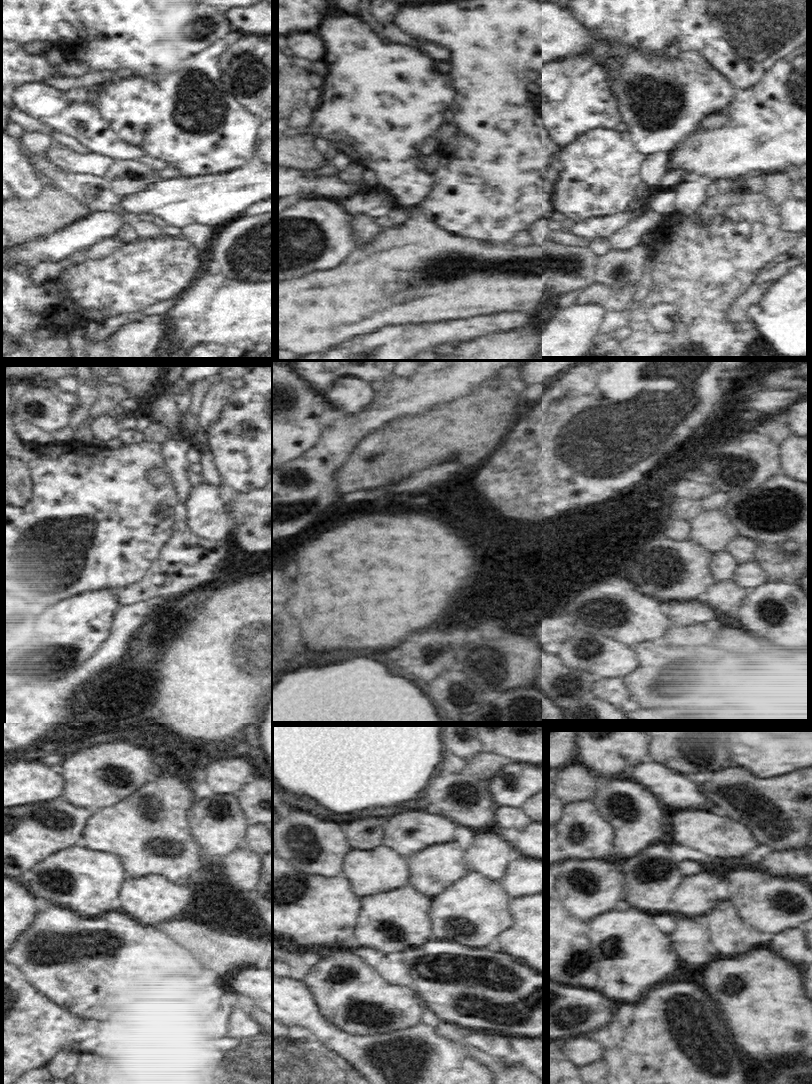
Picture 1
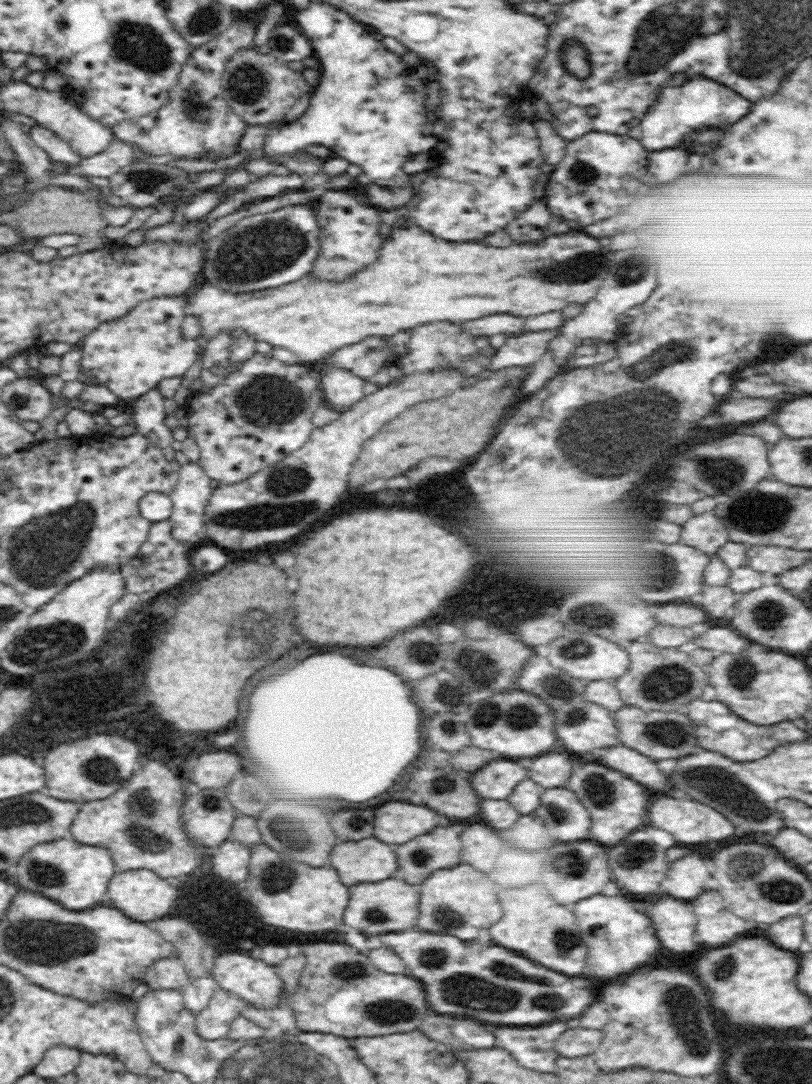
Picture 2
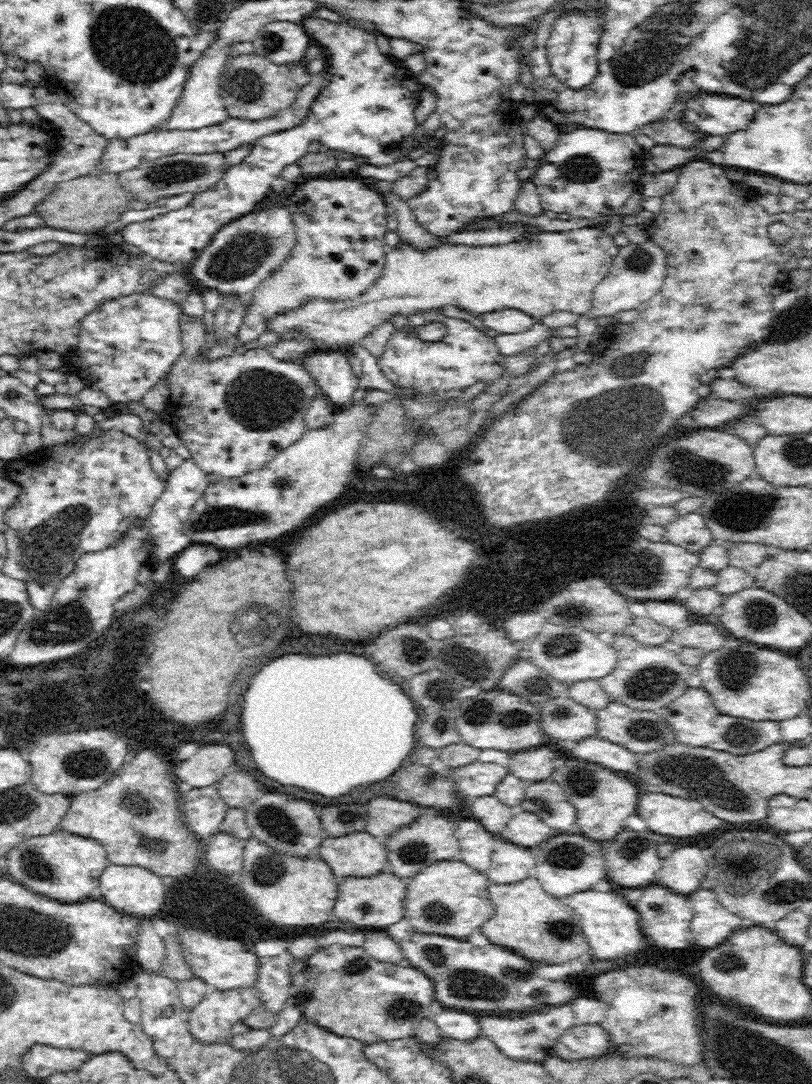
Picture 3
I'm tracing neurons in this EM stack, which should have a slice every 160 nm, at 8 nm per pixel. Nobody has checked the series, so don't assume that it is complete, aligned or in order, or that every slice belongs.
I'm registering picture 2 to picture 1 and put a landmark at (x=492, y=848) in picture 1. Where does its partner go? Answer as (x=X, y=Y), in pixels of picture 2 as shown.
(x=490, y=844)

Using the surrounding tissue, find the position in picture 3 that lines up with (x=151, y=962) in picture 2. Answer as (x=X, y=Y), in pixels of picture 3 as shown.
(x=151, y=962)

